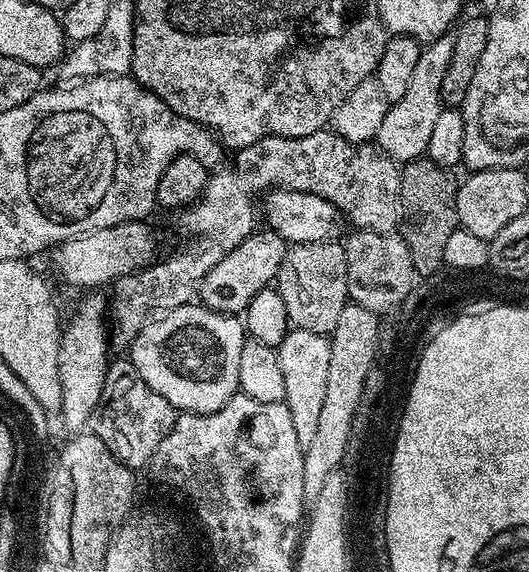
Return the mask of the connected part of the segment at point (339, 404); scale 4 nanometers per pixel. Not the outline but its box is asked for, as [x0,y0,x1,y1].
[302,303,382,502]

